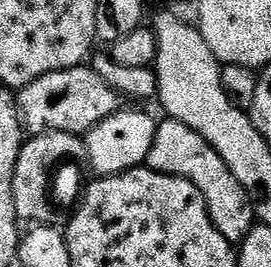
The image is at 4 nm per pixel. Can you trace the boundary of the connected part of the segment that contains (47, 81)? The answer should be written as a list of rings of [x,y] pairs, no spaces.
[[[87,65],[75,66],[69,70],[52,70],[48,74],[43,74],[37,78],[28,80],[21,90],[18,90],[18,101],[20,103],[20,121],[24,124],[24,129],[29,135],[44,134],[47,130],[57,130],[58,132],[70,132],[81,136],[87,135],[102,120],[106,120],[115,114],[122,106],[122,95],[113,90],[102,76],[98,76],[95,70]]]

